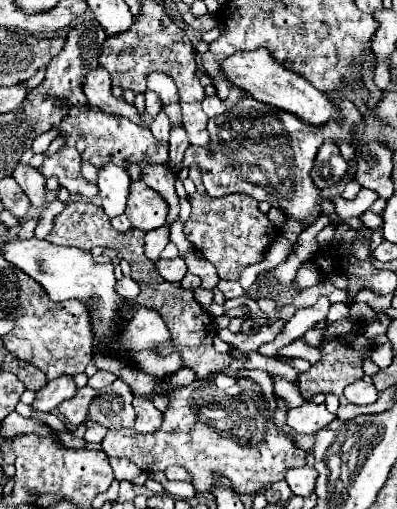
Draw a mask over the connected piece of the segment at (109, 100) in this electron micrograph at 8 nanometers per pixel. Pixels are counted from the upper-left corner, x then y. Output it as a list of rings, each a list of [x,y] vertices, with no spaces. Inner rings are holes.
[[[98,69],[98,71],[92,71],[86,75],[86,81],[84,81],[84,93],[86,93],[86,99],[90,105],[102,109],[104,113],[112,113],[112,115],[120,115],[120,117],[128,117],[132,123],[136,125],[142,125],[142,127],[148,127],[144,123],[144,119],[138,115],[138,109],[134,105],[128,105],[124,103],[122,99],[116,99],[110,91],[110,75],[106,69]]]

